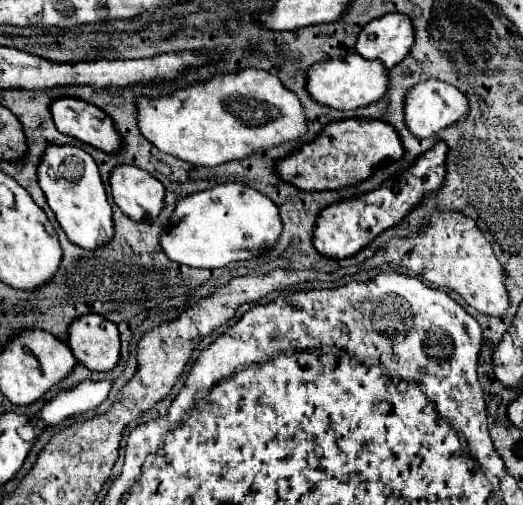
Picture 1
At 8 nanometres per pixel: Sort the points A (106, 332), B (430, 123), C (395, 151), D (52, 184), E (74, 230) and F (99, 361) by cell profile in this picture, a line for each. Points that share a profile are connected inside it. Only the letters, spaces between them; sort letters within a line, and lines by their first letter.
A F
B
C
D E

